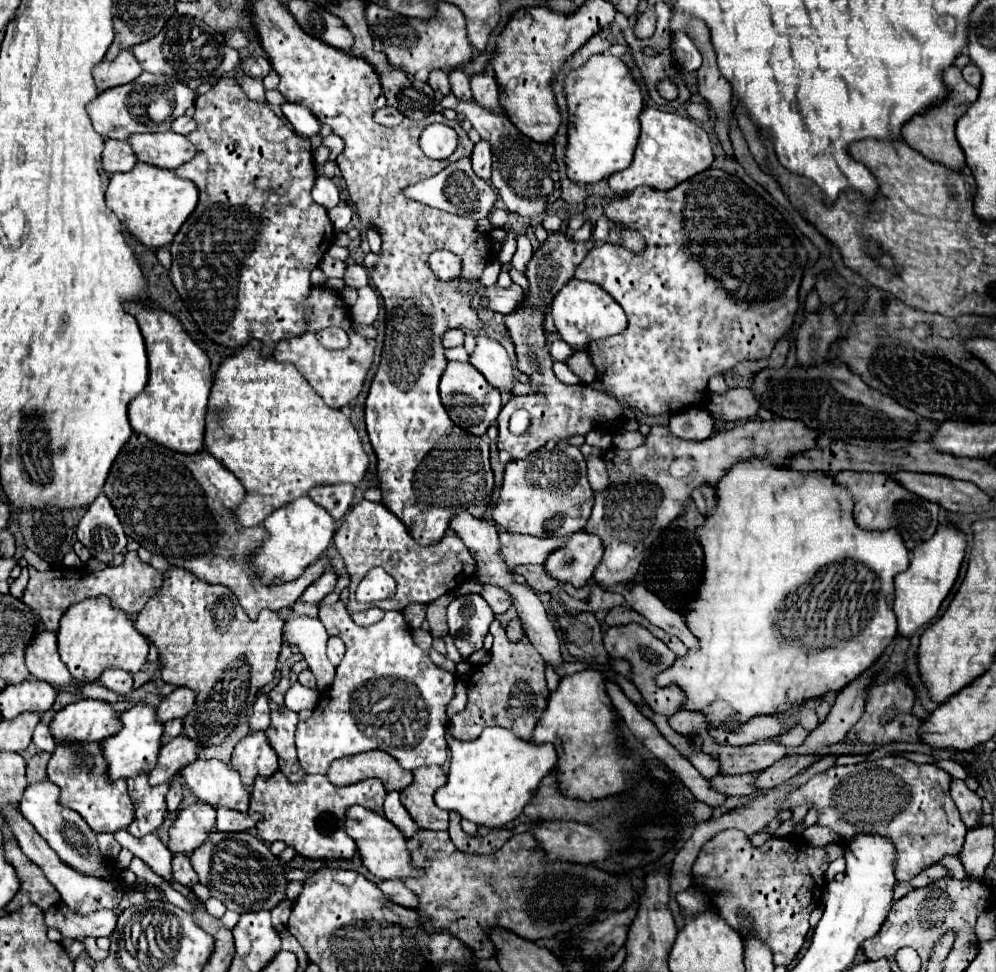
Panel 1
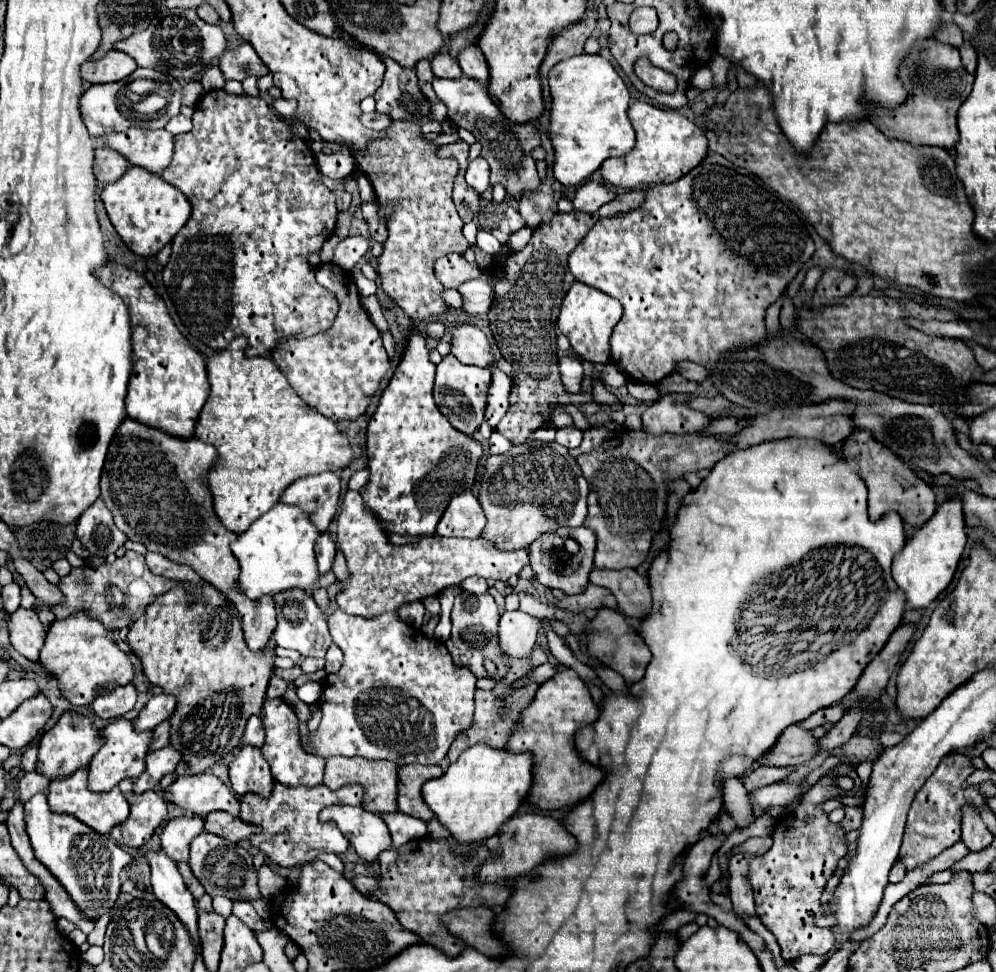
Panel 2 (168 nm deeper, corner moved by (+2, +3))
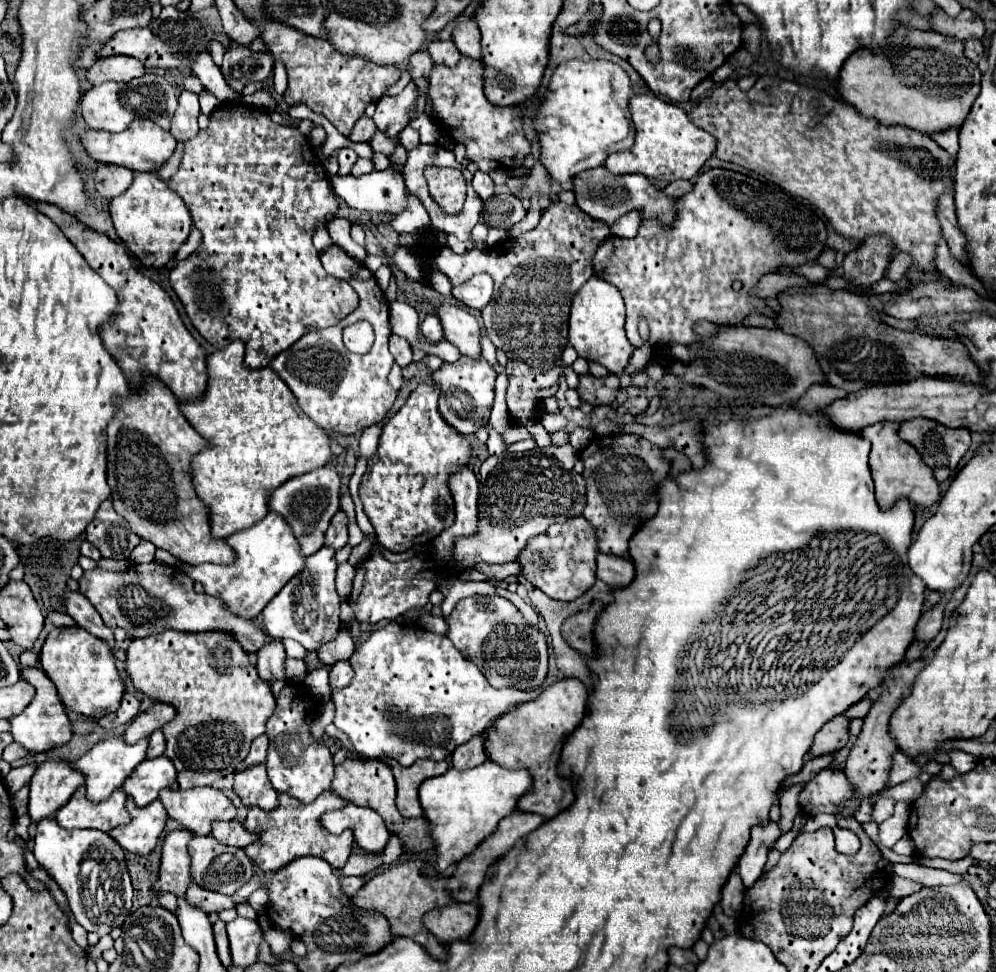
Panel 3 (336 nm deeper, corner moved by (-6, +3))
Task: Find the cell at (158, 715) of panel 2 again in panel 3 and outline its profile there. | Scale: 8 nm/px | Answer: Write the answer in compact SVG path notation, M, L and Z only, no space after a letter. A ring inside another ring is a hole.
M154 702L152 708L148 708L146 712L138 714L132 724L128 726L128 730L124 732L124 740L128 744L138 742L140 738L148 738L154 730L162 728L164 724L168 724L172 718L176 716L176 708L172 704L166 702Z

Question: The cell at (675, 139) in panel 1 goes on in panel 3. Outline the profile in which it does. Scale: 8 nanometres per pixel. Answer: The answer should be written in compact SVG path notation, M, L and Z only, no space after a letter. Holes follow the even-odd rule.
M654 94L634 96L630 100L630 114L636 128L636 142L630 150L614 152L606 158L606 168L612 174L642 174L658 184L692 180L716 150L716 140L712 134L696 128L682 108L664 102Z

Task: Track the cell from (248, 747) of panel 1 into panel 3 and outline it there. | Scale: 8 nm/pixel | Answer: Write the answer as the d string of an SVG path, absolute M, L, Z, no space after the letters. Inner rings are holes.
M266 764L236 772L232 788L246 806L260 806L262 810L272 810L278 806L278 792L268 782Z

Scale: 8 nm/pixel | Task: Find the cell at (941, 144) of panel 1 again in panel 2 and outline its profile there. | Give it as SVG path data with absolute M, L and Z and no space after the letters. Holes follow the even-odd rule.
M934 38L920 40L910 54L904 56L898 76L908 92L904 104L900 104L894 110L882 110L882 108L870 108L868 120L876 128L880 128L886 136L906 140L912 144L926 144L926 146L940 146L940 148L954 148L958 142L958 126L956 126L956 114L960 104L968 98L972 92L974 76L968 74L960 62L958 48L950 44L942 44Z

